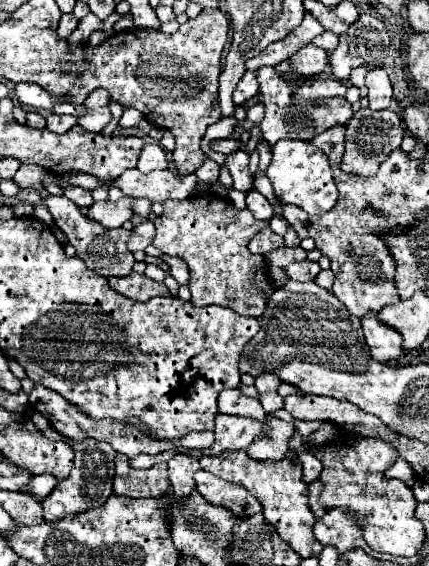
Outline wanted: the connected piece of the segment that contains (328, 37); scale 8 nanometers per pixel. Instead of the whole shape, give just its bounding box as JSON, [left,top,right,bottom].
[312,31,338,53]

